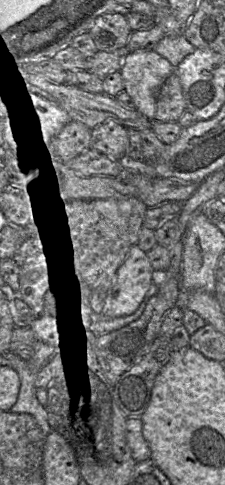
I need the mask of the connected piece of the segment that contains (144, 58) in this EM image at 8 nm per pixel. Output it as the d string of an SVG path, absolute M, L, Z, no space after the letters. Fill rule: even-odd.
M154 50L133 51L126 53L119 72L124 91L132 98L135 110L153 121L158 92L175 68Z

